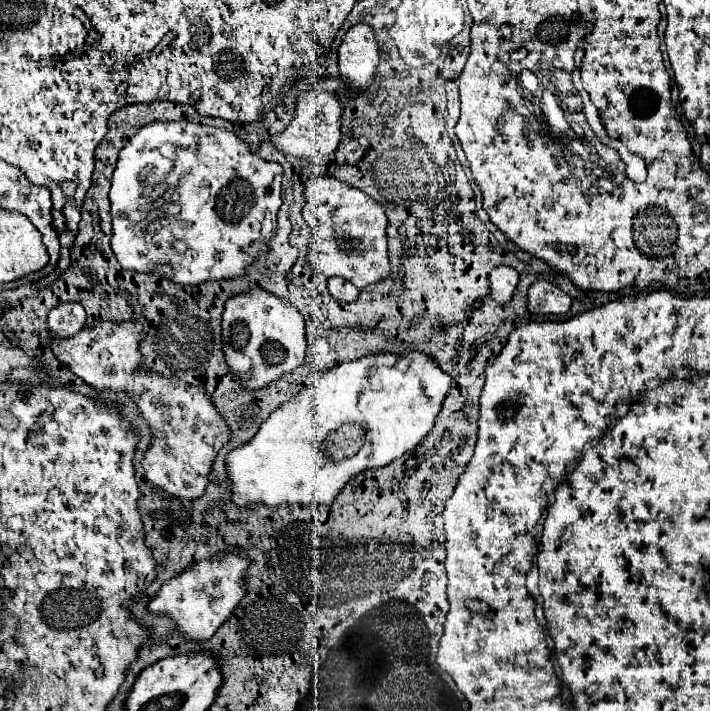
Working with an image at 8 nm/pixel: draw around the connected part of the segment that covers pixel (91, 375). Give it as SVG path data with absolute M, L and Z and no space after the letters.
M101 321L92 328L83 328L70 338L61 338L61 342L57 342L60 338L53 338L53 354L59 358L59 362L69 366L75 376L85 380L89 386L95 386L97 390L127 390L139 406L141 416L153 430L153 444L143 458L147 480L175 498L199 498L209 484L209 474L217 452L231 440L229 426L225 426L225 420L221 420L219 410L213 406L213 400L205 394L205 390L201 390L201 386L189 384L173 386L151 370L143 372L143 354L139 350L143 342L141 322L116 324Z

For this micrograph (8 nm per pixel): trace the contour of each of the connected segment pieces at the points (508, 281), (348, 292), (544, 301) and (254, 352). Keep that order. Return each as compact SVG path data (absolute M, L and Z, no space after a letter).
M497 266L491 272L489 282L491 282L491 298L499 304L505 304L513 296L513 290L519 282L519 272L511 266Z
M329 278L327 288L331 296L341 302L353 302L359 296L359 290L351 282L345 282L345 278Z
M537 280L529 288L529 312L543 314L567 314L571 308L571 298L555 284L547 280Z
M263 288L235 294L225 302L223 352L231 372L239 376L243 388L263 388L301 366L305 362L305 346L303 316L291 302L285 302Z

